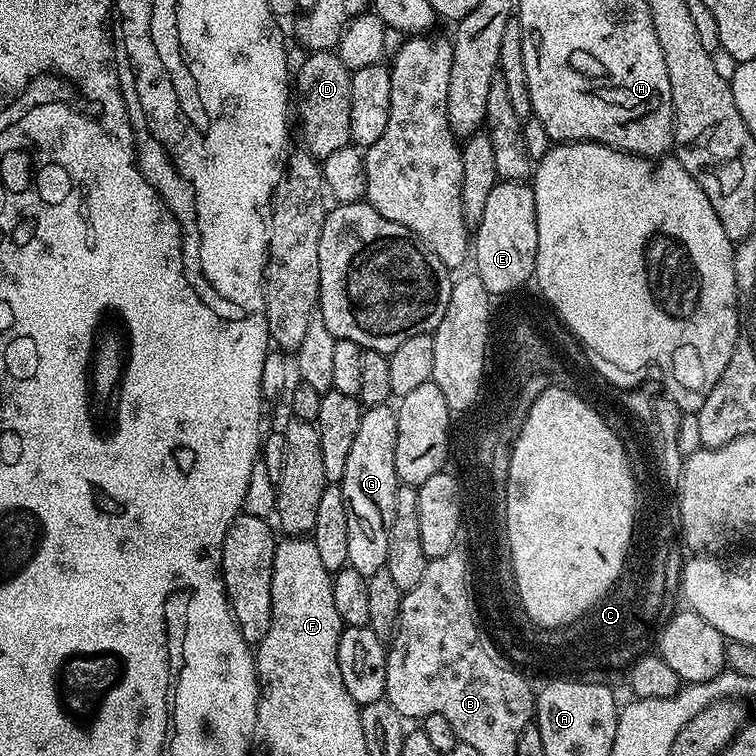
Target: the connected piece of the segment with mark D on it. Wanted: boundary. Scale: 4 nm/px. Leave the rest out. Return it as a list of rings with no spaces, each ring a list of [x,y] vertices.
[[[335,51],[312,52],[300,64],[300,73],[294,76],[294,92],[300,95],[300,124],[304,127],[303,147],[317,158],[334,154],[334,150],[349,147],[350,86],[352,73]]]

